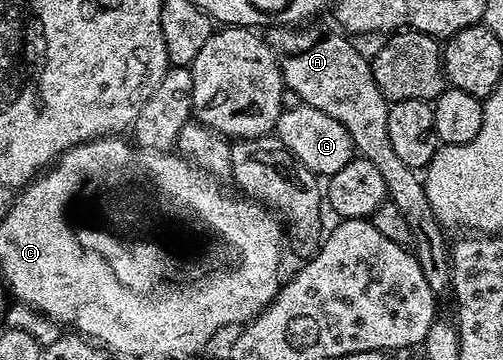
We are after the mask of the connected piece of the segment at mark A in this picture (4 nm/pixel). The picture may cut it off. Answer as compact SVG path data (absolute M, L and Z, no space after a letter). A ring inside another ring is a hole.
M316 23L272 29L266 33L266 40L272 46L272 52L280 63L280 72L284 75L284 88L299 94L303 104L318 111L326 111L330 119L338 119L338 123L342 123L346 131L350 131L355 152L378 167L379 174L385 179L387 200L392 201L398 211L402 211L402 216L410 227L411 244L416 258L420 260L422 275L426 275L426 283L430 284L430 289L437 295L442 295L451 288L452 283L450 241L444 238L447 237L445 230L440 228L430 207L430 199L426 199L424 182L417 170L406 167L406 163L402 163L402 159L394 155L388 126L390 103L374 83L369 58L364 58L348 42L351 40L343 32L312 24Z

